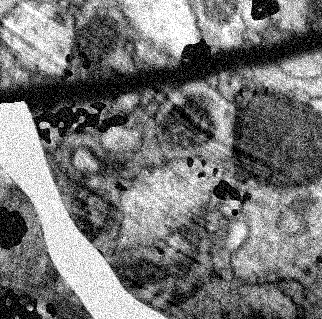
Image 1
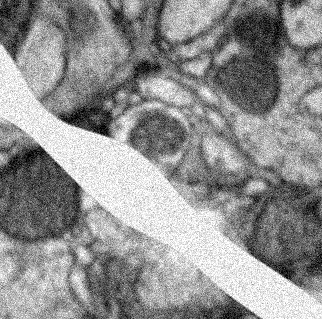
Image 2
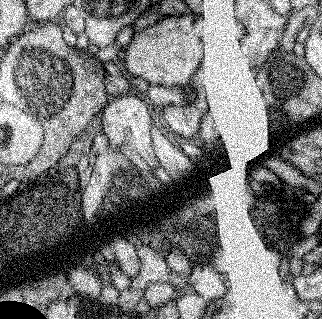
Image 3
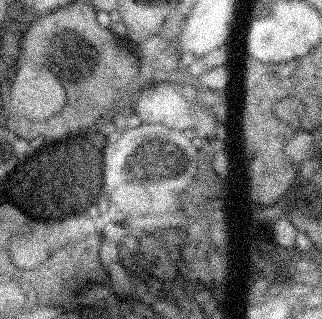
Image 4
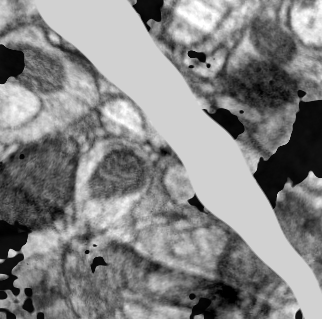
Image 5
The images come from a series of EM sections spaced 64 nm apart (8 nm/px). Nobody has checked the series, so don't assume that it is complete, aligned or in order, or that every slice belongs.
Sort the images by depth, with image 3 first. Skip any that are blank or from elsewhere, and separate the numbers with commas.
3, 5, 4, 2, 1

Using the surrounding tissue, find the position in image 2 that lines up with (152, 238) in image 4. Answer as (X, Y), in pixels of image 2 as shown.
(116, 262)

